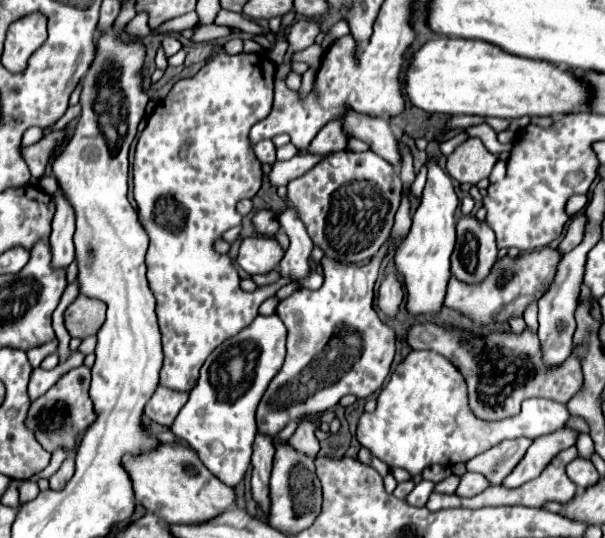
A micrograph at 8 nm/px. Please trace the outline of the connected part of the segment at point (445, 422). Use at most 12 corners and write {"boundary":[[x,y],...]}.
{"boundary":[[414,350],[360,416],[356,438],[414,476],[506,438],[562,428],[530,398],[498,422],[468,412],[464,378]]}

